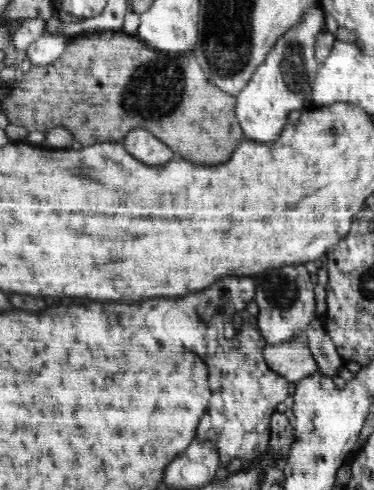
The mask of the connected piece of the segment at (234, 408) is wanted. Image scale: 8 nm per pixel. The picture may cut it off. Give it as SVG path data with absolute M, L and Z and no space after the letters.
M245 318L241 330L221 344L225 356L213 356L213 376L209 380L213 380L215 406L210 408L211 414L205 414L205 420L199 420L196 439L216 443L221 468L228 466L233 458L244 463L259 456L269 444L269 420L277 413L277 404L290 401L289 381L269 368L262 355L263 346L261 333L251 319Z

